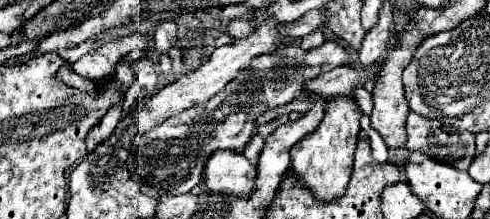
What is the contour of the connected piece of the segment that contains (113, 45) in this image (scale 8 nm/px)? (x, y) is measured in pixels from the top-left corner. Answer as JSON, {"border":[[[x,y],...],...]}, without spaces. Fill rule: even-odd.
{"border":[[[134,32],[134,34],[118,38],[114,42],[106,42],[100,48],[84,54],[78,62],[72,64],[72,70],[76,74],[80,74],[82,78],[100,80],[100,78],[106,78],[108,74],[112,74],[116,64],[120,62],[120,58],[124,58],[132,50],[148,50],[152,46],[154,46],[152,38],[148,38],[146,34]]]}

